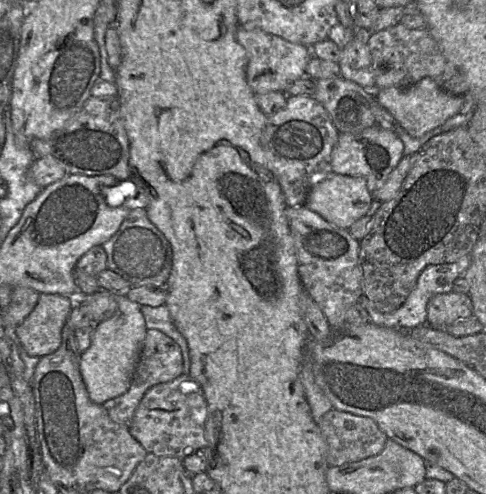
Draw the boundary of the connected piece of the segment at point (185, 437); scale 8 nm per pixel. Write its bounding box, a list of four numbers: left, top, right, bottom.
[129,374,207,459]

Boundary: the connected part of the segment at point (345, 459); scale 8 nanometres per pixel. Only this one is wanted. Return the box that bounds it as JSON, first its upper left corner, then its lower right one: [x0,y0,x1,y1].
[318,409,388,466]

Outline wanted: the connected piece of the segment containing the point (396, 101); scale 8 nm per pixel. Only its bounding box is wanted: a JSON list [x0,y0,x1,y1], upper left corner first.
[375,77,464,138]

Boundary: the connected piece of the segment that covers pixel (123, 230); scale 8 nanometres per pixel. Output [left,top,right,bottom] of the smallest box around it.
[101,209,173,287]

